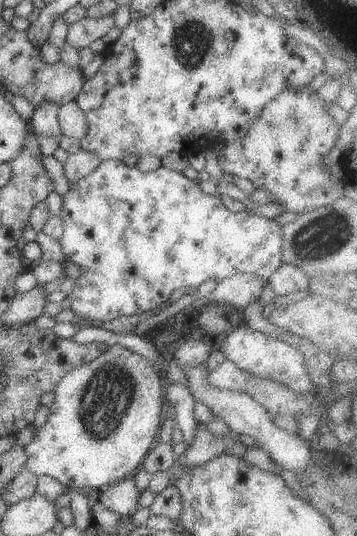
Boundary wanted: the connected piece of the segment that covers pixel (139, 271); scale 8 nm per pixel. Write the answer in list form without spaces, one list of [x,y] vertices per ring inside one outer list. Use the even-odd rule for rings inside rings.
[[[107,159],[85,178],[69,184],[69,190],[62,196],[63,203],[59,216],[64,222],[65,232],[59,241],[64,253],[69,257],[69,261],[80,268],[80,276],[76,279],[72,292],[69,295],[66,294],[66,299],[71,302],[69,309],[84,320],[108,322],[121,316],[131,316],[153,310],[163,302],[167,302],[171,294],[179,288],[197,289],[203,282],[219,282],[237,273],[253,273],[262,276],[267,281],[282,263],[283,237],[281,224],[278,224],[275,219],[267,219],[267,217],[249,209],[238,213],[229,211],[218,195],[210,195],[201,191],[199,183],[195,179],[191,180],[183,173],[169,170],[167,167],[162,166],[157,170],[146,173],[137,166],[127,166],[123,161]]]

